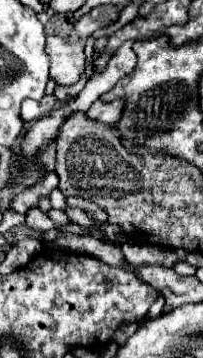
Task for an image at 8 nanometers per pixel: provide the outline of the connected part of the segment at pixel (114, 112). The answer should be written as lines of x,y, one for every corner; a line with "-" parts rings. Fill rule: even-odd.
96,100
90,110
86,112
86,116
90,120
98,120
98,122
106,122
106,124
114,124
120,116
120,110
122,110
122,102
116,100
116,102
110,102
110,104
104,104
100,100

